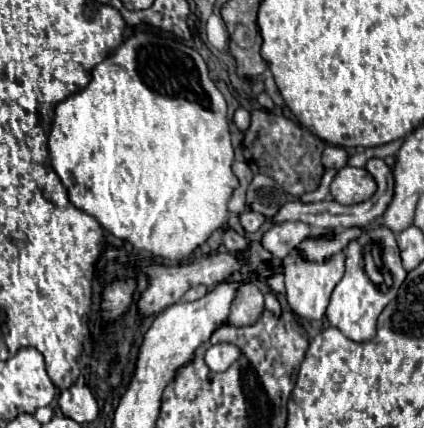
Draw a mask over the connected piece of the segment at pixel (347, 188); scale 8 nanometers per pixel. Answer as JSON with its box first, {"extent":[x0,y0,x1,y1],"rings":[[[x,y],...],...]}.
{"extent":[331,167,377,205],"rings":[[[357,167],[339,169],[331,183],[331,193],[335,201],[343,205],[367,201],[375,191],[377,191],[377,183],[371,177],[371,173],[367,169],[357,169]]]}

